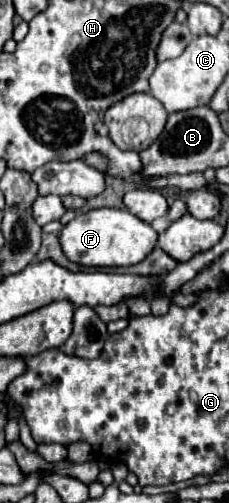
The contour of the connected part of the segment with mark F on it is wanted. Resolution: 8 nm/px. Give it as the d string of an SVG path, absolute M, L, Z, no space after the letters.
M93 209L69 221L59 235L65 257L83 267L129 267L143 261L157 245L153 227L125 209Z

